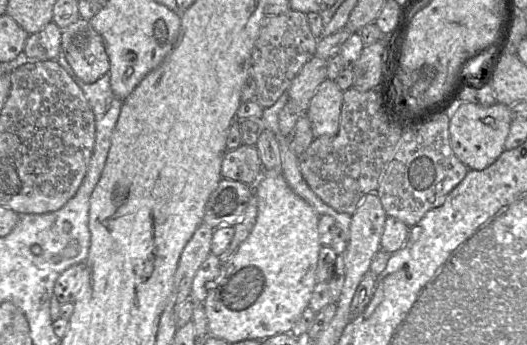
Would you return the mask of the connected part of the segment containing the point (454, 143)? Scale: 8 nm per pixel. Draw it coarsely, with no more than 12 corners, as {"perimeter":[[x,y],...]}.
{"perimeter":[[461,100],[451,111],[452,150],[483,170],[505,150],[510,107]]}

